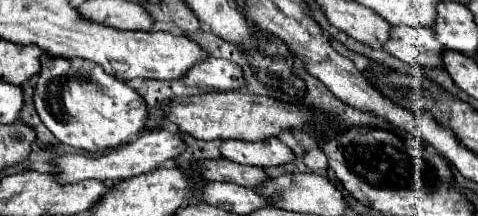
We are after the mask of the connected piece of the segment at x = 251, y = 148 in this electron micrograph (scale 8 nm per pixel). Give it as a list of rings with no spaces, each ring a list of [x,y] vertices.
[[[276,137],[250,143],[250,141],[222,141],[220,153],[224,159],[242,163],[242,165],[254,165],[254,167],[270,167],[270,165],[286,165],[294,159],[294,153]]]

